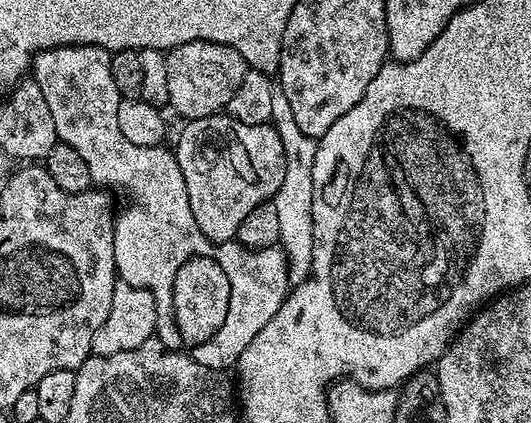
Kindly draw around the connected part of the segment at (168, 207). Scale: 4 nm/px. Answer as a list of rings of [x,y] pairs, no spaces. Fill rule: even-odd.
[[[75,45],[74,47],[54,47],[47,51],[38,51],[33,59],[31,78],[39,85],[48,107],[51,109],[51,118],[55,120],[58,140],[71,145],[83,161],[87,161],[87,169],[91,169],[94,184],[105,189],[122,187],[137,204],[134,207],[120,208],[113,225],[113,248],[115,249],[115,265],[120,282],[129,283],[129,273],[141,273],[141,263],[147,255],[155,255],[157,269],[149,273],[151,277],[157,275],[163,281],[169,281],[169,303],[175,307],[175,287],[179,289],[195,289],[195,283],[213,283],[215,285],[215,267],[223,265],[229,275],[231,285],[231,305],[229,305],[229,321],[227,329],[215,337],[215,345],[209,345],[207,351],[197,351],[199,365],[205,365],[216,371],[228,372],[236,368],[243,349],[255,339],[255,333],[279,313],[285,296],[291,290],[289,282],[289,260],[285,258],[284,250],[280,246],[251,248],[242,243],[230,241],[227,243],[213,243],[199,225],[195,225],[195,213],[191,213],[191,201],[187,197],[187,185],[183,181],[183,173],[179,169],[179,161],[168,146],[148,147],[134,145],[127,141],[119,129],[119,105],[123,96],[119,89],[115,89],[115,81],[111,81],[111,52],[95,45]],[[163,267],[183,267],[183,271],[165,271]]]

